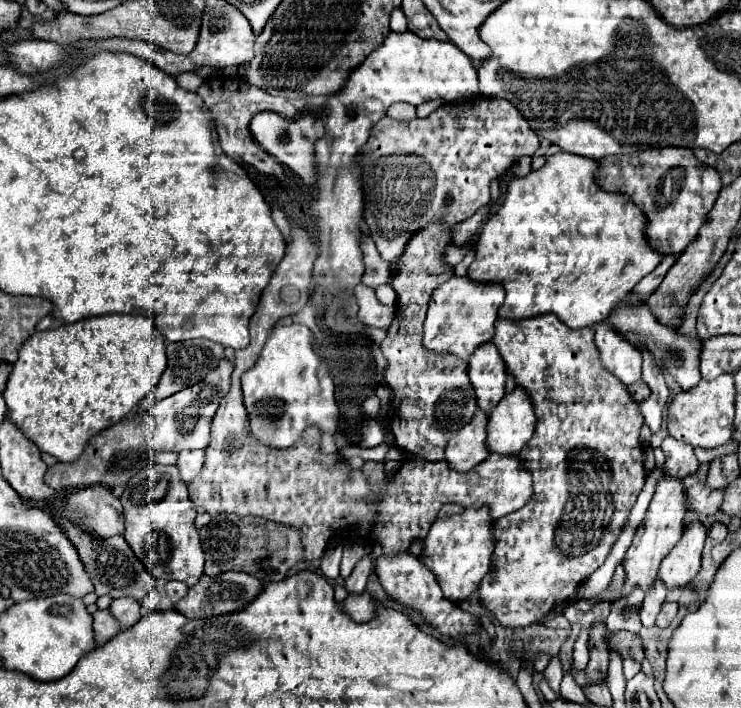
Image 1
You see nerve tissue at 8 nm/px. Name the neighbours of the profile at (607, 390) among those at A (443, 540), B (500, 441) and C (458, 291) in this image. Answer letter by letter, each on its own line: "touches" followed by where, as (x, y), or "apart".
A: touches (490, 556)
B: touches (534, 416)
C: touches (493, 330)

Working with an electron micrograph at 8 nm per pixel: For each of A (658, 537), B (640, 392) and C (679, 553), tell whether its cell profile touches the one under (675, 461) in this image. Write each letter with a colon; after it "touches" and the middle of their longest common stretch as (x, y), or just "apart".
A: touches (673, 477)
B: apart
C: apart

